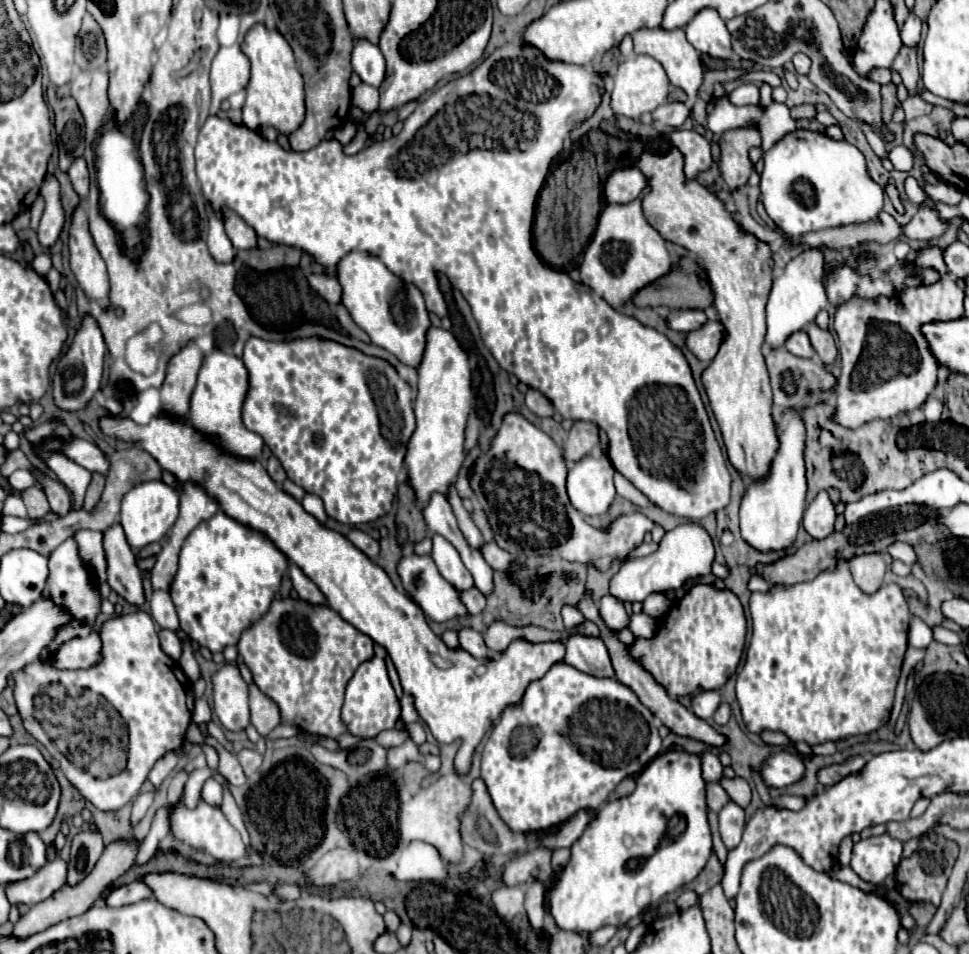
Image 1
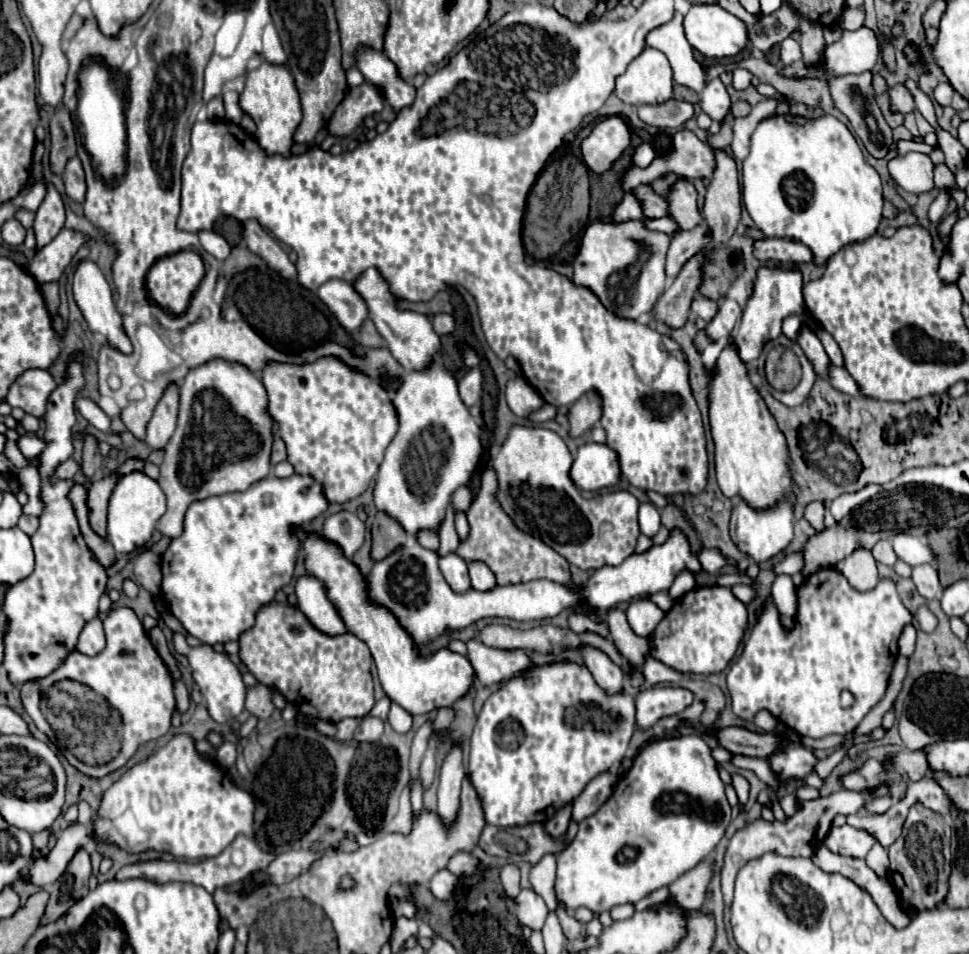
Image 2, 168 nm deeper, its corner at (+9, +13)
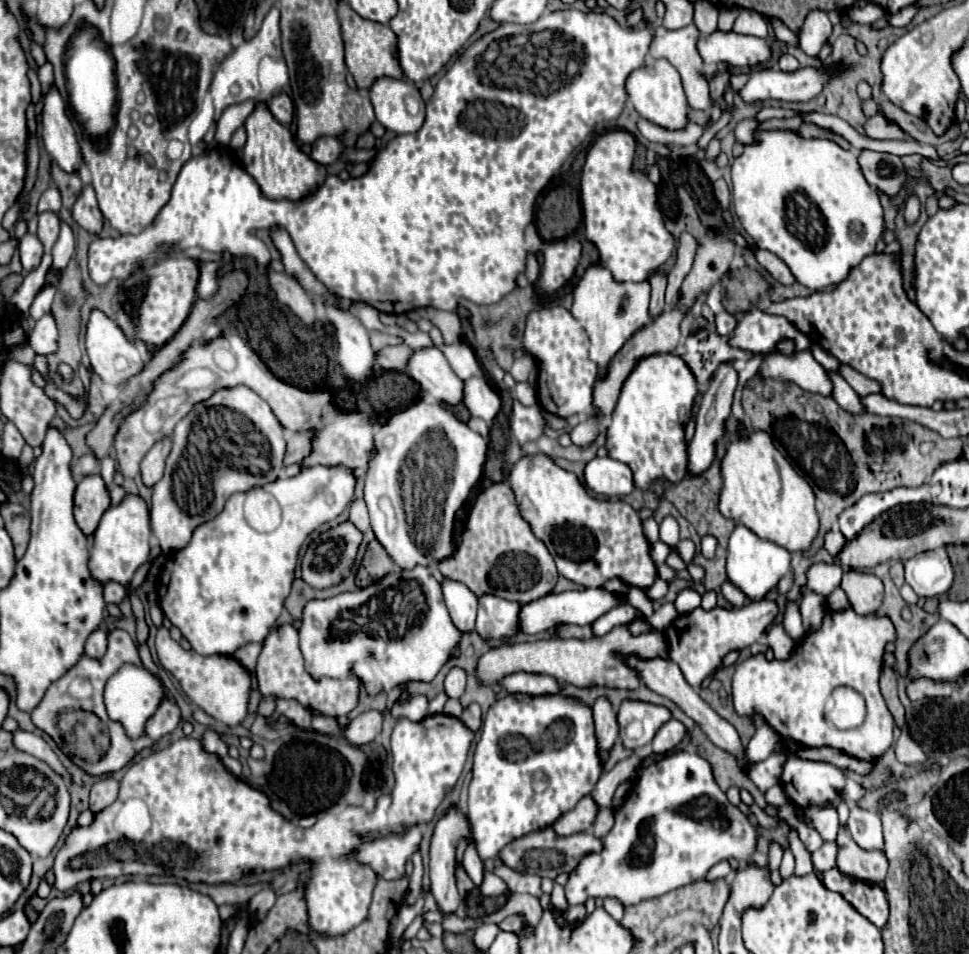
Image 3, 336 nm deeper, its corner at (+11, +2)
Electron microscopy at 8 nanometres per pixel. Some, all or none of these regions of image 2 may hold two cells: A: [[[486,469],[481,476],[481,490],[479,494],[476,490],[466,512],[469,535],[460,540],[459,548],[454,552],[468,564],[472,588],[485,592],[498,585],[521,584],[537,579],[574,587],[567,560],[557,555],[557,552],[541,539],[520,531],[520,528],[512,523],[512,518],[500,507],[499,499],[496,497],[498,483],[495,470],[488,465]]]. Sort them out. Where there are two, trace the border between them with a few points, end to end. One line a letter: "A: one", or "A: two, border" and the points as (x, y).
A: two, border (468, 565), (472, 561), (482, 561), (494, 576), (497, 585)

